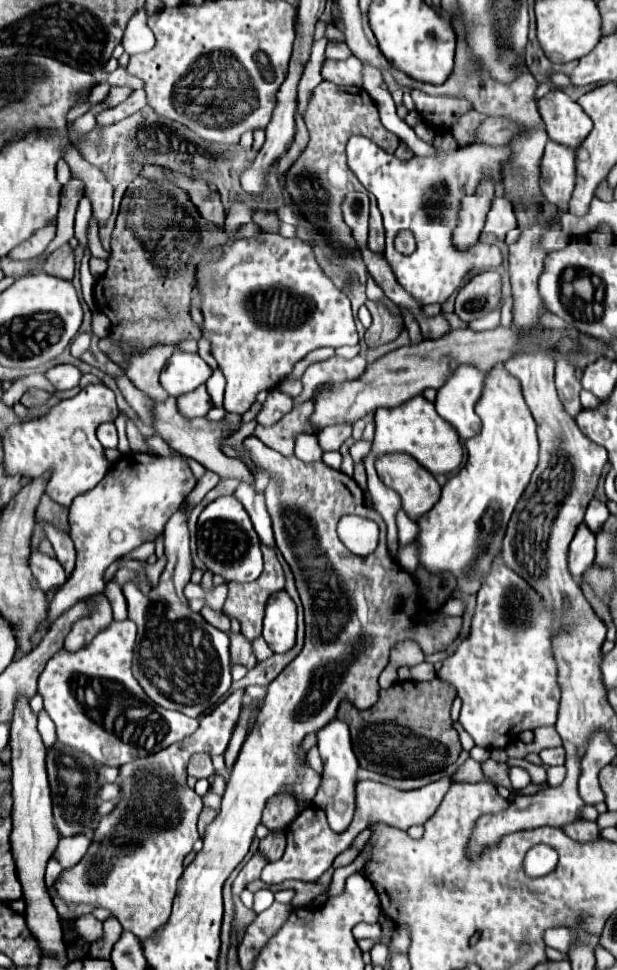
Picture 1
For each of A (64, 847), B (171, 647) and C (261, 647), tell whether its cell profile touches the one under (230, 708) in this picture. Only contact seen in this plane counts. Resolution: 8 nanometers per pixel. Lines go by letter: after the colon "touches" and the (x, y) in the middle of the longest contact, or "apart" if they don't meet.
A: touches (82, 858)
B: touches (210, 712)
C: apart

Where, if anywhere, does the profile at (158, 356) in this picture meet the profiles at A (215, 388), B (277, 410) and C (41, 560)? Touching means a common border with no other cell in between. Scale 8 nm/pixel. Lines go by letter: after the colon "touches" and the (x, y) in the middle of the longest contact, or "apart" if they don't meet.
A: apart
B: apart
C: apart

